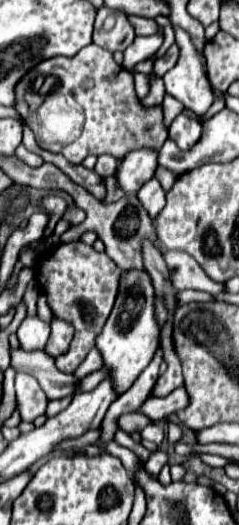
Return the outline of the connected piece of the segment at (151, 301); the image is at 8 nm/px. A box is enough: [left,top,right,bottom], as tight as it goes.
[97,268,161,394]

